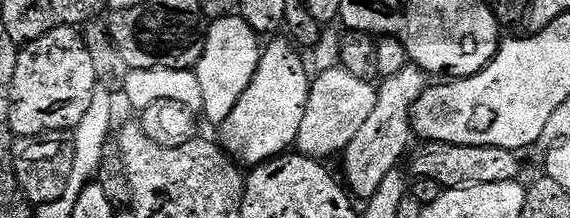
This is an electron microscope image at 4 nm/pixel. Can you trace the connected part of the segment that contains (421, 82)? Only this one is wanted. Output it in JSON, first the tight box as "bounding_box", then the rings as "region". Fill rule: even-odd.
{"bounding_box":[343,64,426,200],"region":[[[412,64],[405,66],[401,72],[395,72],[395,76],[380,79],[376,87],[377,99],[371,116],[363,122],[363,128],[359,129],[355,138],[343,151],[346,178],[344,181],[358,199],[361,197],[361,200],[367,200],[375,196],[375,191],[379,188],[379,184],[383,184],[387,172],[396,169],[406,157],[411,146],[409,138],[411,139],[413,134],[413,126],[409,123],[409,110],[415,104],[415,100],[419,100],[426,85],[426,71]]]}

